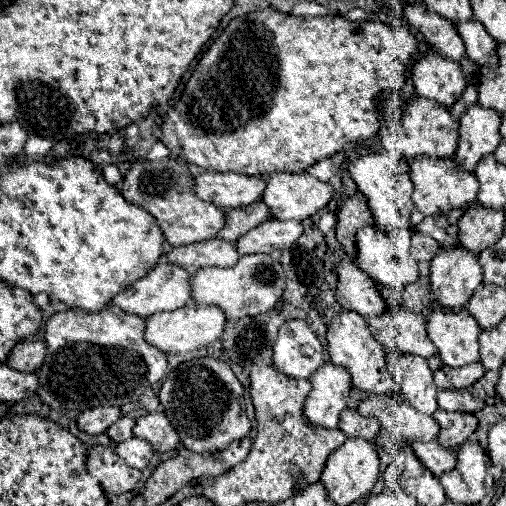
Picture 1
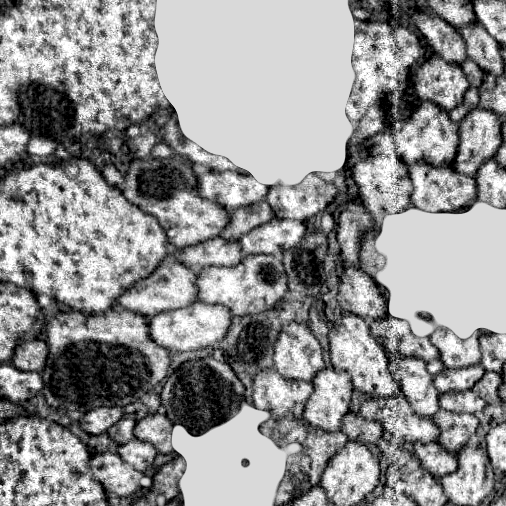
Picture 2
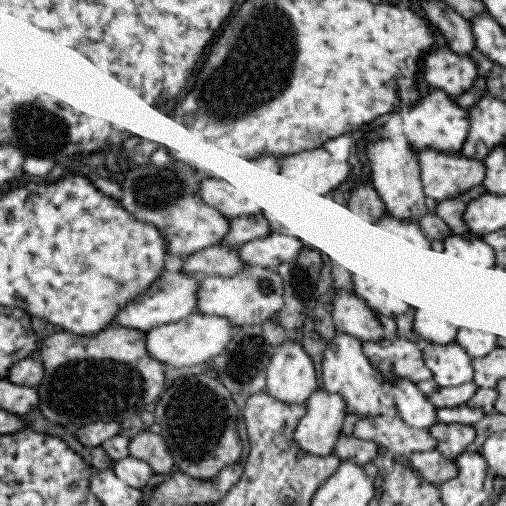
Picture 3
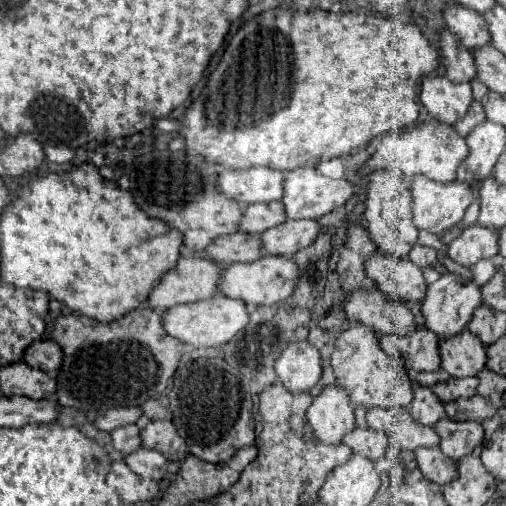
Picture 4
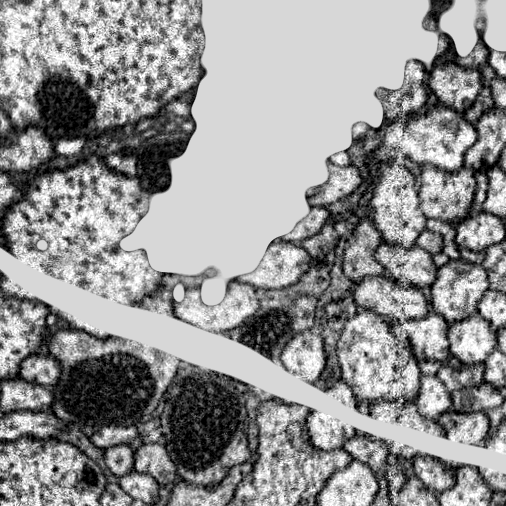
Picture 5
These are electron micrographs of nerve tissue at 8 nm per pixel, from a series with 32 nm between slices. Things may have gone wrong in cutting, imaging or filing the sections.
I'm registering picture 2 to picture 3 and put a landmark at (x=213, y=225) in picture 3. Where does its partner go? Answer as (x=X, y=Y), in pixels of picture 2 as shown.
(x=216, y=218)

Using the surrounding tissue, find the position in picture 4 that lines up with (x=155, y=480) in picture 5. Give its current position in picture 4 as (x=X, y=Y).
(x=165, y=457)

